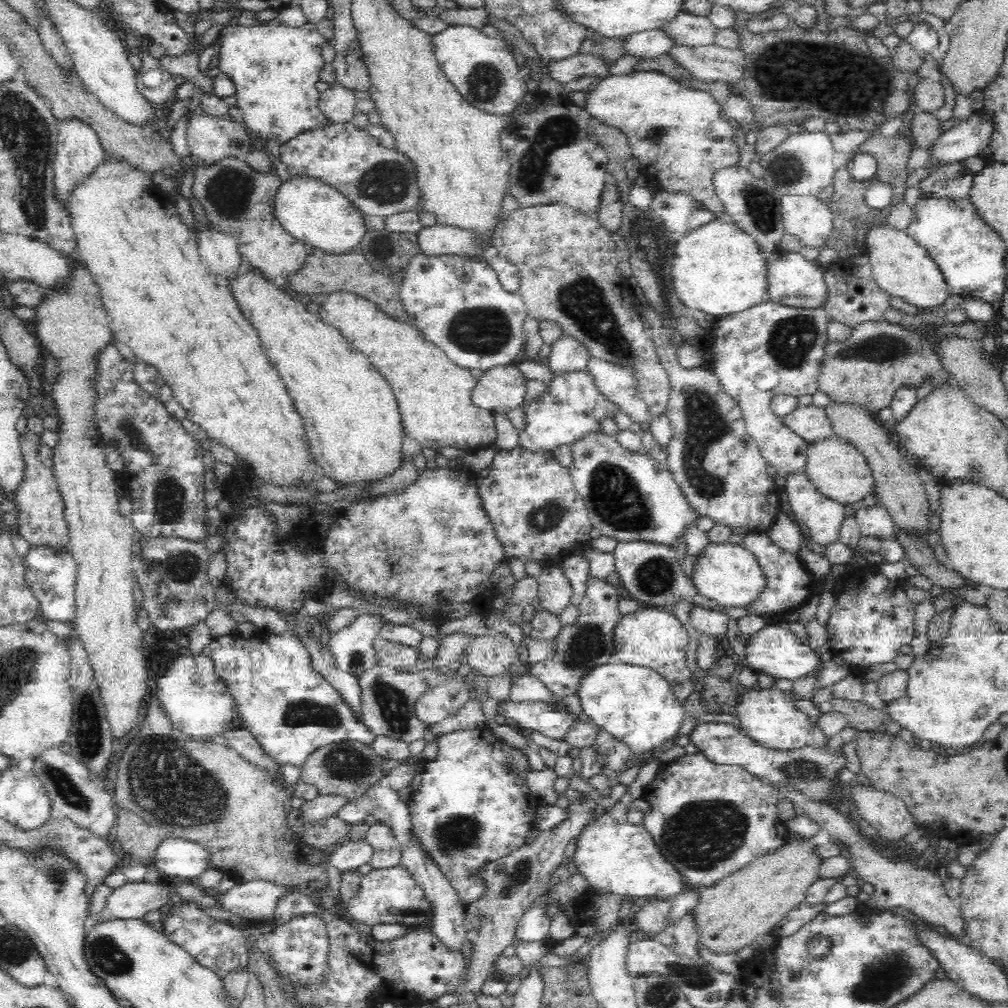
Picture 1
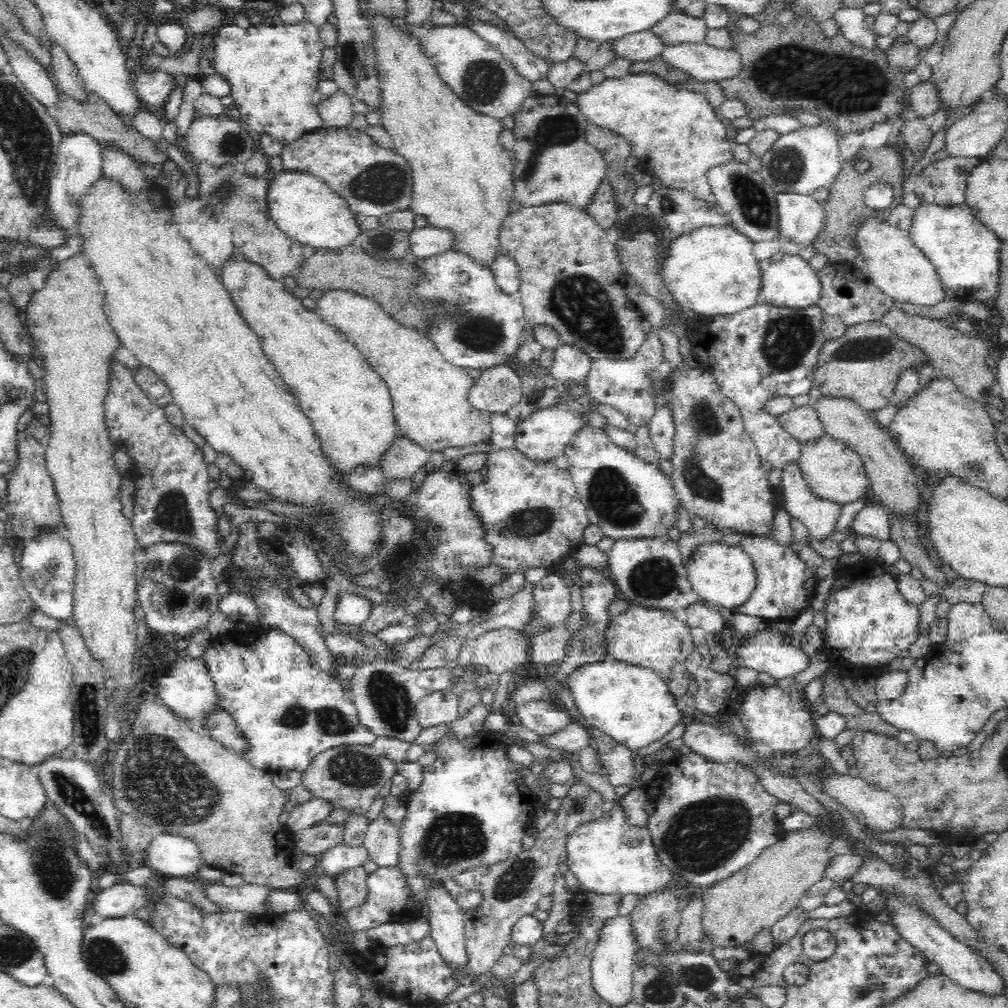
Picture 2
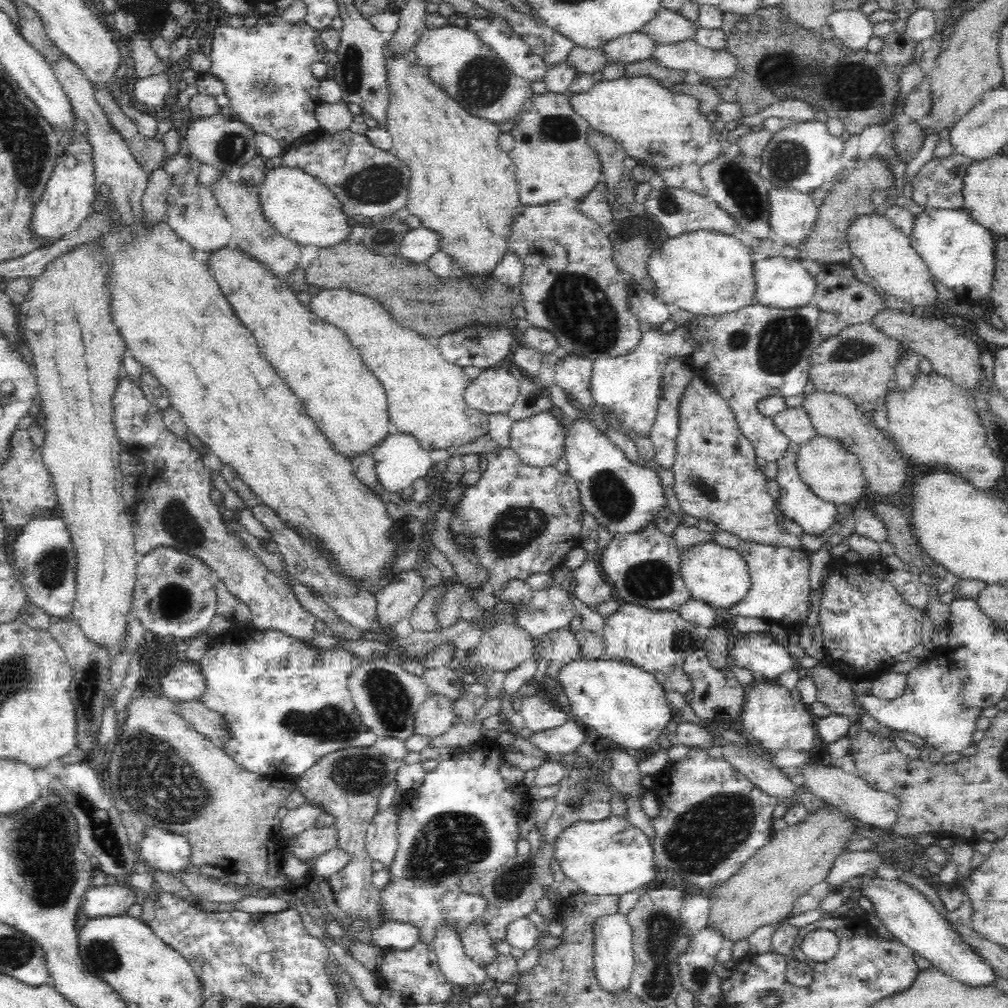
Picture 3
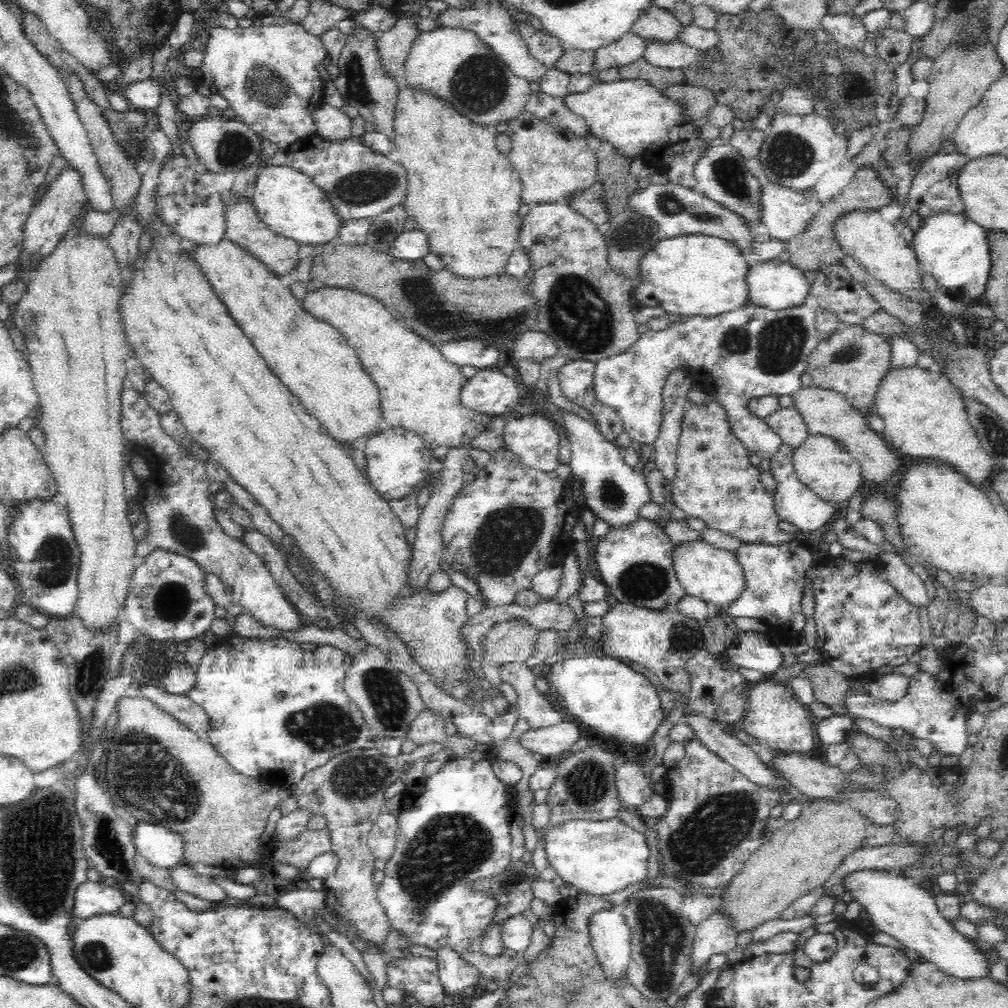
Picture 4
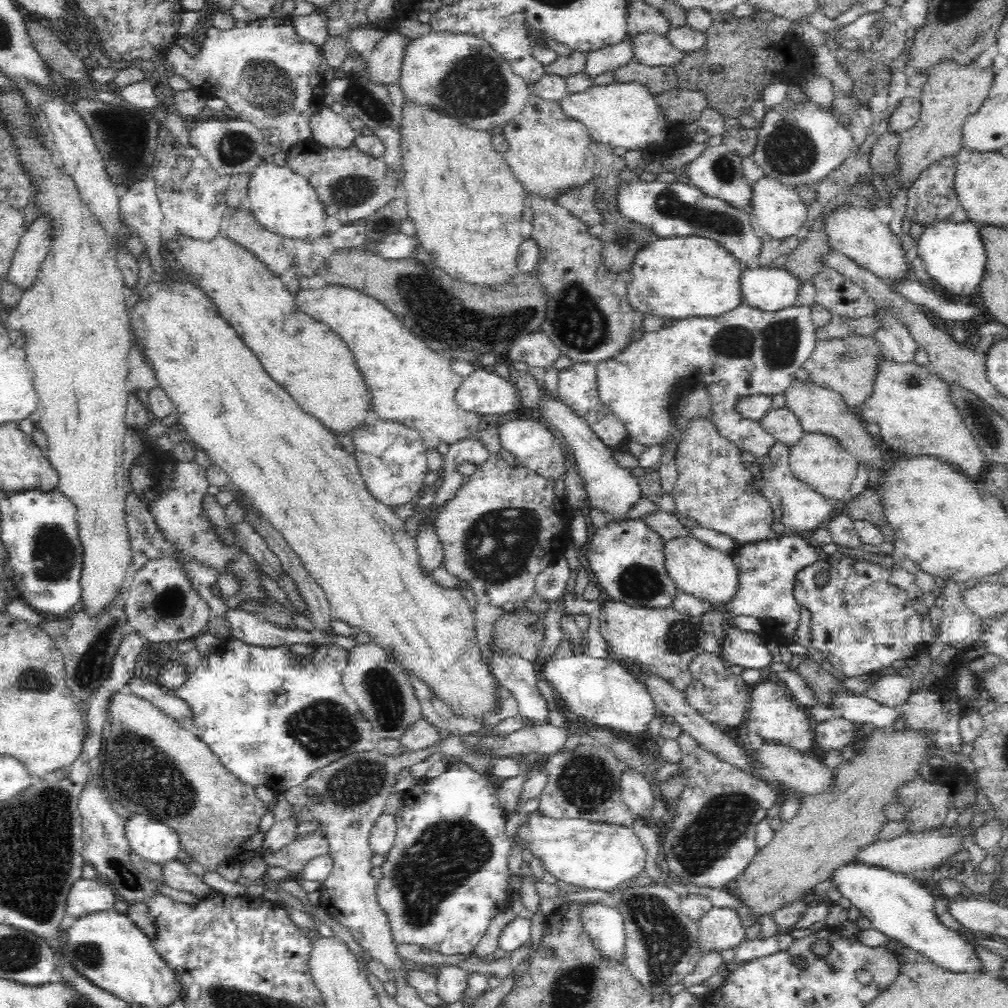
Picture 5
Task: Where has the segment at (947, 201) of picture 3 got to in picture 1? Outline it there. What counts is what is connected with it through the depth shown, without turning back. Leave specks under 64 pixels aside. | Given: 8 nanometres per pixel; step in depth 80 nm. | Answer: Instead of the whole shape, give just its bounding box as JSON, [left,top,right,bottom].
[919,156,990,198]

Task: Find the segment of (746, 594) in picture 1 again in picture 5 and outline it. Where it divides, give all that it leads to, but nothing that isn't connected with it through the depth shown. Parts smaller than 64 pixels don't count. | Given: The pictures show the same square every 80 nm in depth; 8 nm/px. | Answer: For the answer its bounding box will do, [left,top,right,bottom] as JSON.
[666,537,738,606]

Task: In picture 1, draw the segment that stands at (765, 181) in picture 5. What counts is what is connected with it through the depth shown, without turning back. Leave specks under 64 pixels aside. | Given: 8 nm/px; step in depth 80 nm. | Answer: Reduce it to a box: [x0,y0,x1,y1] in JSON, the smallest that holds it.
[781,196,834,248]

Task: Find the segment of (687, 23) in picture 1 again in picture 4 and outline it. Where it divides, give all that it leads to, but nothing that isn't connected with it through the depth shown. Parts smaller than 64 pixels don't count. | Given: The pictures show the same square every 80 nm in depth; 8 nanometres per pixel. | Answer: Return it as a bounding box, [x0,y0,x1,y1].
[632,6,685,42]

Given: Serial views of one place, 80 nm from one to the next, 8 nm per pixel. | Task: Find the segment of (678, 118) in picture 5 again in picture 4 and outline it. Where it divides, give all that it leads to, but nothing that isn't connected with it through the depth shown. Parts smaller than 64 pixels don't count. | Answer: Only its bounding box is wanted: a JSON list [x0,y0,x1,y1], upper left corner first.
[663,84,717,120]

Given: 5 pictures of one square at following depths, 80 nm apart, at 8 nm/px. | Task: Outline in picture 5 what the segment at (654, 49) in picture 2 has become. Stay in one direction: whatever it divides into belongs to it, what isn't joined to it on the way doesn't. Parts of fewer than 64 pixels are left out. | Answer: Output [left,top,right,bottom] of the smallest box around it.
[585,35,635,77]

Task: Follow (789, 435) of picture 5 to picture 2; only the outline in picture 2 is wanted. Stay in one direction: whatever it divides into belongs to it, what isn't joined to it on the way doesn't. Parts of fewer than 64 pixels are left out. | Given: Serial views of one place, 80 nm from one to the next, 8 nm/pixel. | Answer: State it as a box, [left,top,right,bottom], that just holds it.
[778,403,826,444]

